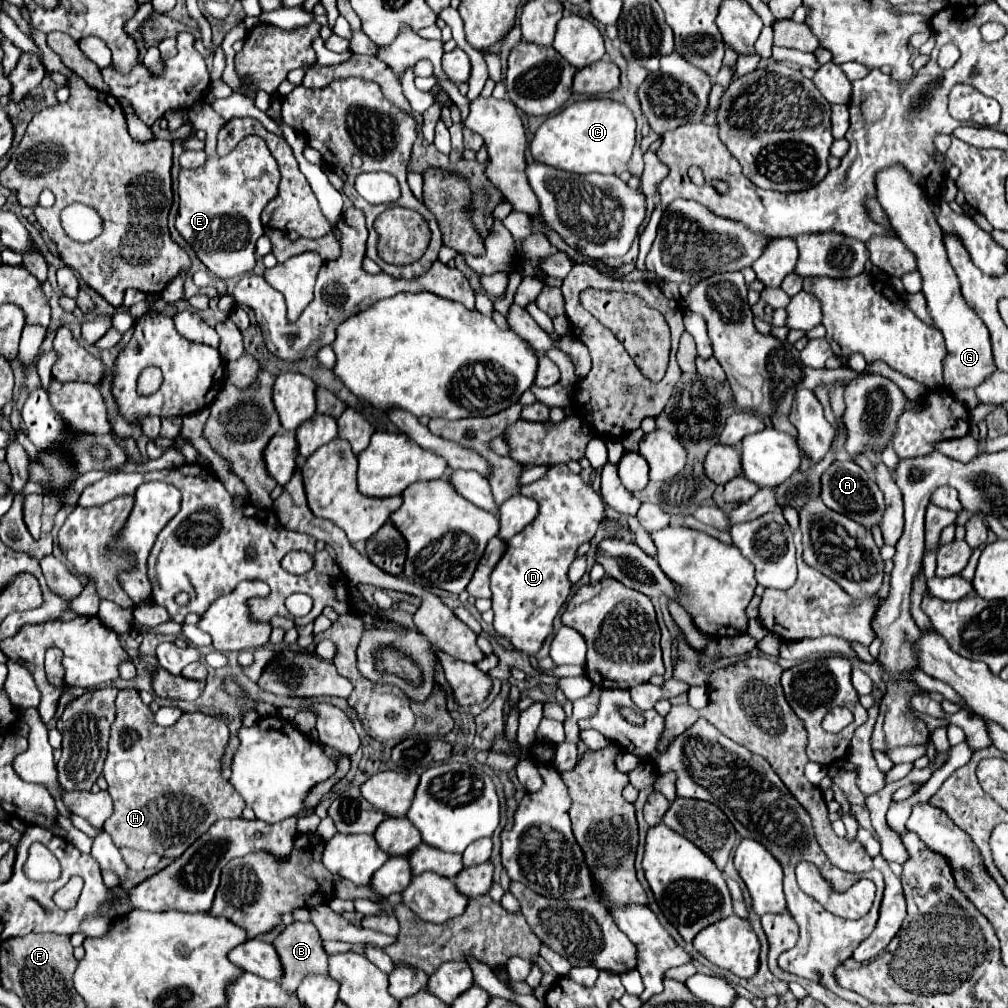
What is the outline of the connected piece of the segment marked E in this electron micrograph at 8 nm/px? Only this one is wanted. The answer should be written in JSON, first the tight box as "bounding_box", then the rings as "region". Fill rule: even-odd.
{"bounding_box":[175,103,279,279],"region":[[[209,103],[193,105],[193,109],[189,109],[189,121],[193,123],[193,129],[207,129],[205,151],[209,159],[199,169],[181,169],[175,227],[193,247],[209,273],[213,273],[217,279],[231,279],[249,273],[255,267],[255,243],[265,233],[261,211],[269,199],[277,195],[279,167],[265,141],[254,135],[243,139],[227,157],[217,157],[215,145],[221,129],[221,117],[211,109]]]}

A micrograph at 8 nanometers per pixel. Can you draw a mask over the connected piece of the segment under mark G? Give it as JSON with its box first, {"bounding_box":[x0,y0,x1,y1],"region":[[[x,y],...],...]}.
{"bounding_box":[877,167,997,391],"region":[[[887,167],[887,171],[881,171],[881,175],[877,175],[877,199],[885,209],[891,225],[897,229],[899,239],[917,259],[917,271],[923,277],[923,295],[927,299],[929,313],[935,327],[943,333],[947,345],[947,355],[943,359],[945,387],[951,391],[979,387],[989,375],[997,371],[989,331],[961,295],[957,275],[953,275],[953,267],[949,267],[949,259],[941,243],[941,231],[935,221],[933,209],[927,203],[925,191],[909,179],[909,173],[903,167]]]}

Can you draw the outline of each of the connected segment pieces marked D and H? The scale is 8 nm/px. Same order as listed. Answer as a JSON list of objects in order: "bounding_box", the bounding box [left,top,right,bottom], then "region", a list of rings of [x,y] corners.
[{"bounding_box":[491,467,605,659],"region":[[[551,467],[543,479],[531,485],[523,485],[521,495],[535,499],[539,503],[539,513],[521,533],[507,541],[507,549],[491,573],[491,601],[495,611],[493,627],[501,637],[505,637],[513,645],[515,651],[523,653],[529,659],[535,659],[545,639],[553,633],[555,615],[559,613],[561,605],[571,593],[571,581],[567,577],[567,571],[575,561],[577,549],[581,547],[581,543],[593,539],[595,531],[599,529],[599,521],[605,517],[605,505],[601,495],[595,493],[579,475],[571,473],[567,467]]]},{"bounding_box":[103,689,245,857],"region":[[[123,689],[117,695],[117,717],[111,725],[109,753],[103,767],[103,777],[109,783],[109,795],[113,799],[113,815],[105,821],[103,829],[109,831],[117,847],[131,847],[143,853],[159,853],[179,857],[189,843],[203,835],[215,821],[223,817],[241,817],[245,801],[235,787],[223,779],[221,759],[229,743],[229,729],[223,721],[205,715],[191,713],[181,715],[175,725],[160,727],[153,723],[153,713],[139,699],[135,689]]]}]

